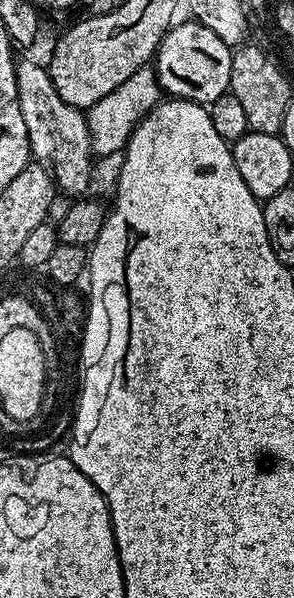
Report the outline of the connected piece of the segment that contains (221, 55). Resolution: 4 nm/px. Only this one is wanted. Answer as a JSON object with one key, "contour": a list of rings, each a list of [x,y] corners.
{"contour":[[[194,19],[186,20],[172,24],[167,30],[159,44],[159,51],[153,58],[153,68],[164,94],[184,101],[198,101],[206,107],[213,99],[230,90],[233,49],[217,39],[217,35],[209,31],[209,27],[200,25]]]}

